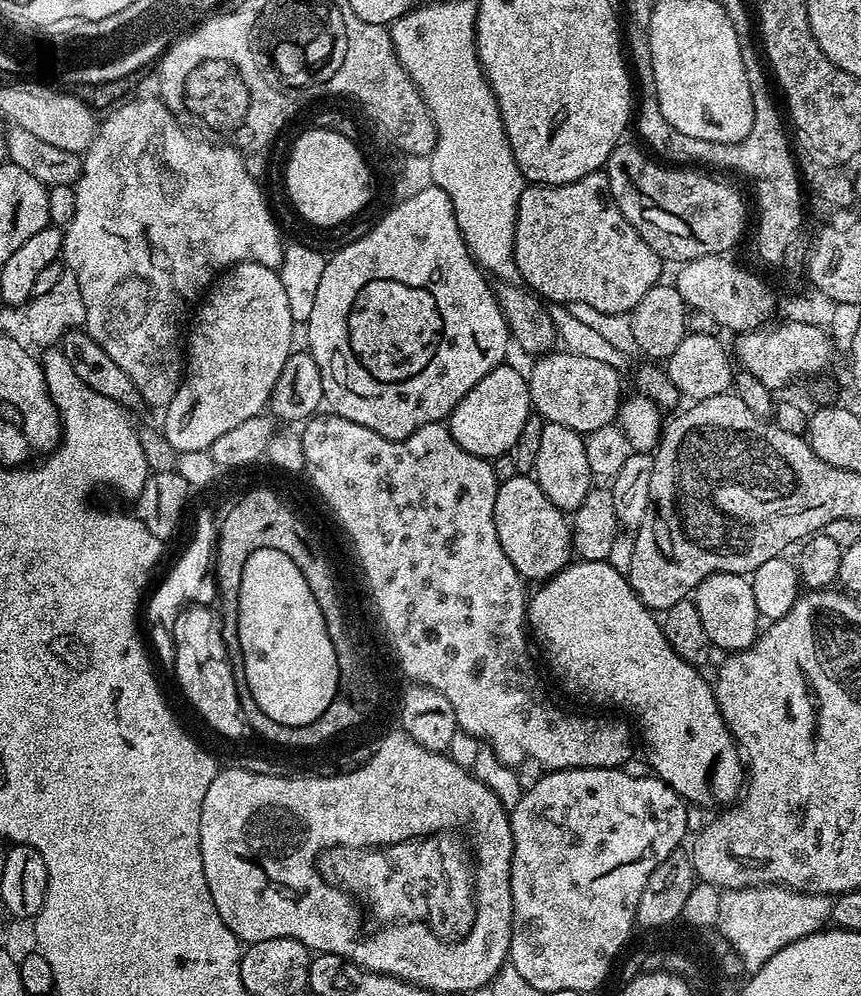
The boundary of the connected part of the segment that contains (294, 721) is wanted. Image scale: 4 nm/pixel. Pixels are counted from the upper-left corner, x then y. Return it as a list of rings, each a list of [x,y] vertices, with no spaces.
[[[276,548],[254,550],[254,554],[250,554],[242,566],[236,613],[242,662],[246,666],[246,682],[262,714],[287,726],[313,724],[337,699],[336,687],[342,684],[342,677],[334,644],[327,634],[326,622],[301,571],[295,564],[286,563]]]

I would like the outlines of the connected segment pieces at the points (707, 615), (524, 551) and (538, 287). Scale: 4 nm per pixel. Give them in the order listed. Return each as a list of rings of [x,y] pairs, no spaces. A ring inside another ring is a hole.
[[[719,572],[704,579],[695,589],[692,601],[702,619],[706,636],[715,649],[740,651],[755,643],[760,632],[760,615],[751,581],[741,573]]]
[[[521,474],[503,481],[494,498],[494,526],[506,558],[528,582],[543,582],[567,568],[573,559],[570,520],[536,484],[531,475]]]
[[[603,171],[591,172],[586,174],[586,178],[578,178],[578,182],[569,184],[525,186],[518,198],[518,214],[514,226],[514,262],[519,279],[545,301],[565,306],[585,304],[608,316],[616,316],[619,312],[631,313],[632,308],[642,302],[642,294],[646,294],[646,290],[662,280],[662,257],[650,250],[638,230],[634,230],[634,226],[626,222],[622,210],[618,210],[608,192],[608,178]]]

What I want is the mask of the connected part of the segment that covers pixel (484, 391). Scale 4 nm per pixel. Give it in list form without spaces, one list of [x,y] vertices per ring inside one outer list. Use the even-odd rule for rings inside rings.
[[[511,363],[498,365],[454,406],[452,415],[446,423],[448,433],[466,450],[475,456],[491,458],[511,452],[518,442],[518,434],[522,434],[522,425],[526,418],[533,415],[532,399],[528,393],[528,381],[525,373],[511,368]]]

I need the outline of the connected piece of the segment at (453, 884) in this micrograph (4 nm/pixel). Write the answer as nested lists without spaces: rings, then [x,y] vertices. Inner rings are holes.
[[[472,820],[428,828],[428,832],[412,832],[412,836],[384,840],[384,844],[344,844],[344,840],[336,840],[336,844],[316,848],[312,872],[316,872],[316,880],[324,888],[340,892],[356,908],[356,932],[360,932],[360,940],[372,940],[372,936],[392,932],[392,928],[424,928],[444,948],[456,948],[456,944],[464,944],[476,932],[476,916],[480,916],[480,848],[476,848]]]

